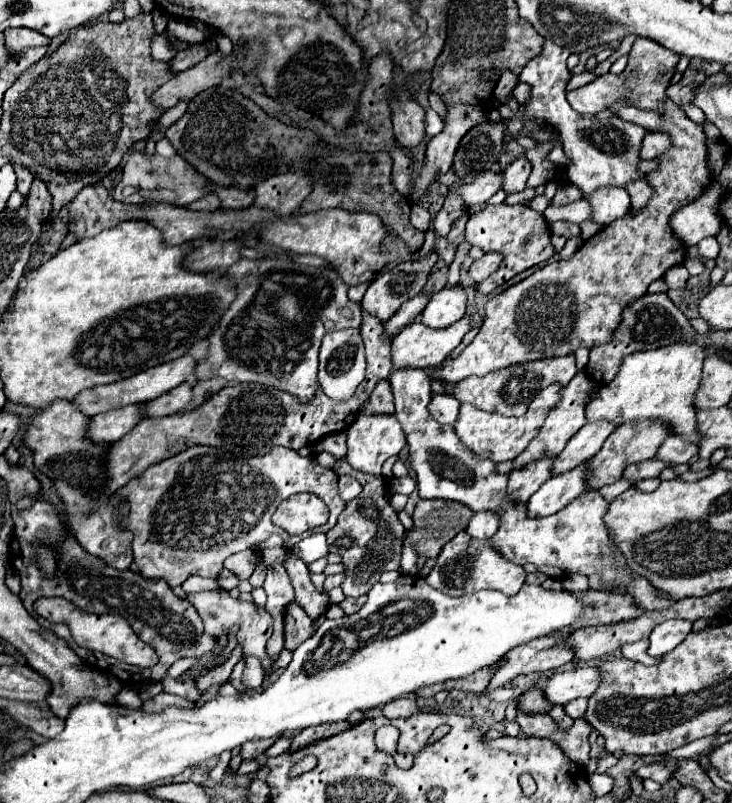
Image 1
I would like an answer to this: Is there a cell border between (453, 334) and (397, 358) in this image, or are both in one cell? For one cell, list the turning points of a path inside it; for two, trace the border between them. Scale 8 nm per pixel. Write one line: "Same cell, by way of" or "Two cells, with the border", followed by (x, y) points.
Same cell, by way of (407, 348)

